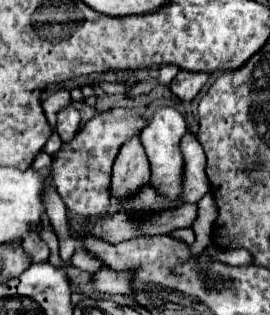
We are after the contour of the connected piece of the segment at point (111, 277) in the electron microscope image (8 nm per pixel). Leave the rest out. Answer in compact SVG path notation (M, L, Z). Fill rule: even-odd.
M102 267L100 271L92 273L90 287L102 295L114 295L114 293L130 295L130 291L132 291L130 277L132 277L132 273L118 273L108 267Z

